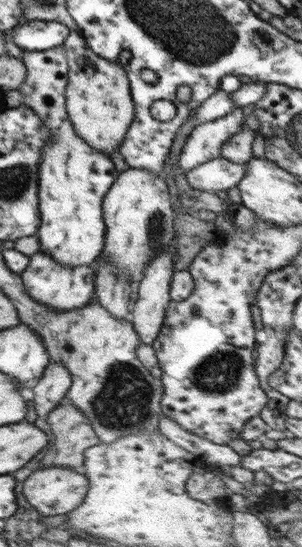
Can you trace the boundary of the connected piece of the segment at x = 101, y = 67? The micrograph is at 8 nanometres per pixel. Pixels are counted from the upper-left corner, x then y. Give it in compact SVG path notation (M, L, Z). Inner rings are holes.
M69 31L63 47L69 66L65 90L68 118L76 134L88 146L110 157L114 152L118 152L135 117L135 106L127 74L122 66L100 58L98 54L92 52L79 31Z

